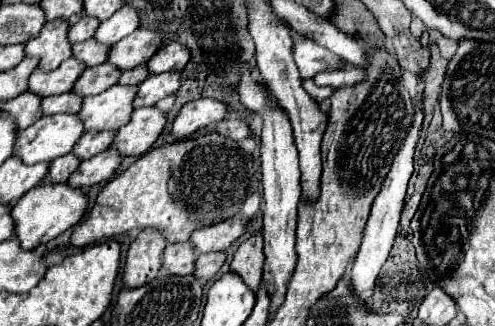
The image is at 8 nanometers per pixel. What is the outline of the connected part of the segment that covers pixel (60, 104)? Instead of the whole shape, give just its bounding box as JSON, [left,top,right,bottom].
[41,93,83,115]

